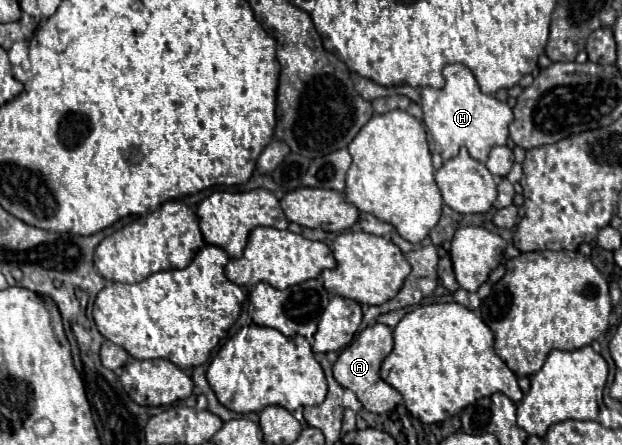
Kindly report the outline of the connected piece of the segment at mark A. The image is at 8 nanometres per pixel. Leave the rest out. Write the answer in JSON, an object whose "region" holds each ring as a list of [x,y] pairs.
{"region":[[[374,324],[374,326],[368,326],[364,328],[354,340],[350,346],[346,346],[342,350],[342,354],[338,356],[336,364],[334,364],[334,376],[336,376],[336,382],[342,386],[342,388],[348,388],[356,394],[356,398],[362,402],[362,406],[368,410],[368,412],[374,412],[374,414],[382,414],[382,412],[390,412],[396,408],[396,404],[402,400],[400,392],[396,392],[390,384],[386,384],[382,378],[380,378],[380,364],[382,360],[392,352],[392,328],[384,326],[384,324]]]}

